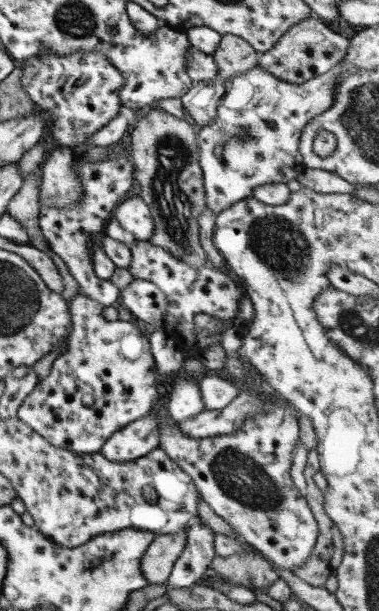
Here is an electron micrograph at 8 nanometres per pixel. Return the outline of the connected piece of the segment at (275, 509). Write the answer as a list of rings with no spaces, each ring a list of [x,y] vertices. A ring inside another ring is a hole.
[[[274,399],[270,409],[254,414],[252,418],[242,422],[242,428],[232,434],[207,436],[204,438],[186,437],[175,427],[175,422],[168,417],[166,406],[160,401],[155,403],[152,414],[158,426],[157,449],[164,454],[183,472],[190,476],[197,495],[203,506],[208,506],[218,517],[221,517],[234,532],[250,547],[272,562],[274,567],[289,569],[301,566],[310,555],[316,537],[317,524],[305,497],[294,488],[288,475],[294,454],[294,445],[299,437],[297,418],[298,411],[284,400]]]

